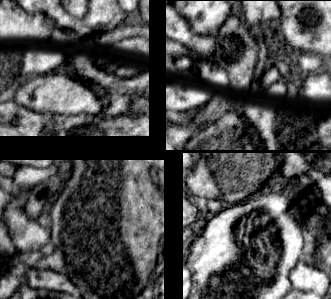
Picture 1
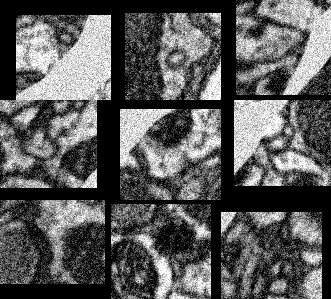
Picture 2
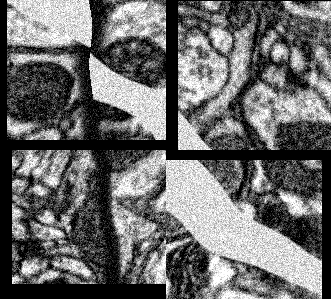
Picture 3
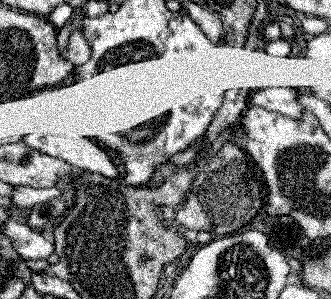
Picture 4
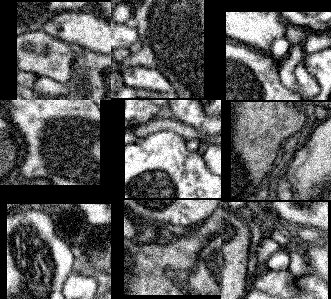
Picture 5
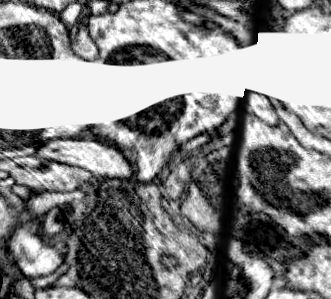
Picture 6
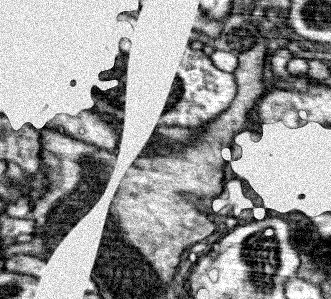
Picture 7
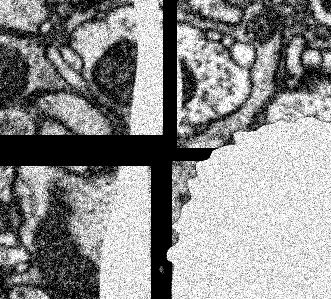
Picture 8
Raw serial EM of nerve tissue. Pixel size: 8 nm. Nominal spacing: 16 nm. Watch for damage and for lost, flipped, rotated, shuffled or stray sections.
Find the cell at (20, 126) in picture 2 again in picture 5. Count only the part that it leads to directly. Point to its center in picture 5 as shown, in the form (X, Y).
(281, 48)

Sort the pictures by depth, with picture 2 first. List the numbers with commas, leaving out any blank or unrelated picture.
2, 6, 4, 1, 5, 3, 7, 8

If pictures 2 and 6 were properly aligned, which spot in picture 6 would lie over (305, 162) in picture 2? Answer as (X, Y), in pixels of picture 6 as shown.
(71, 294)

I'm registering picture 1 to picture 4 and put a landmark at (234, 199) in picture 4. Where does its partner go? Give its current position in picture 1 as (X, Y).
(247, 163)

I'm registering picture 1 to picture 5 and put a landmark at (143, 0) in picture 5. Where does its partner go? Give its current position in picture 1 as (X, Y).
(57, 194)

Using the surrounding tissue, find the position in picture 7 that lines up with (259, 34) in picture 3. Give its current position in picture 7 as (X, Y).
(270, 54)

